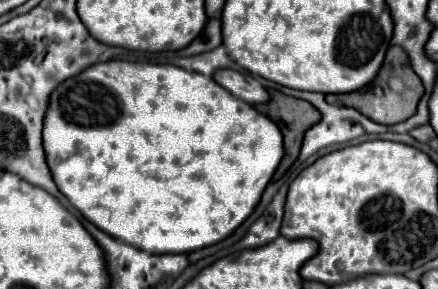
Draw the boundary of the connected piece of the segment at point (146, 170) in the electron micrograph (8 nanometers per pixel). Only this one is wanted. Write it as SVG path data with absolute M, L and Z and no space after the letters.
M109 60L99 62L89 68L85 68L81 74L71 76L69 80L63 80L49 96L47 112L43 118L43 148L45 148L45 160L51 170L51 176L59 188L61 194L67 196L67 200L99 230L107 232L109 236L125 242L135 244L137 248L153 254L179 254L179 252L193 252L211 244L221 242L227 238L257 206L265 186L269 184L277 164L283 158L283 136L267 116L259 114L253 106L247 102L235 98L225 88L221 88L213 78L187 72L179 66L171 64L141 64L141 62L121 62L121 60Z

